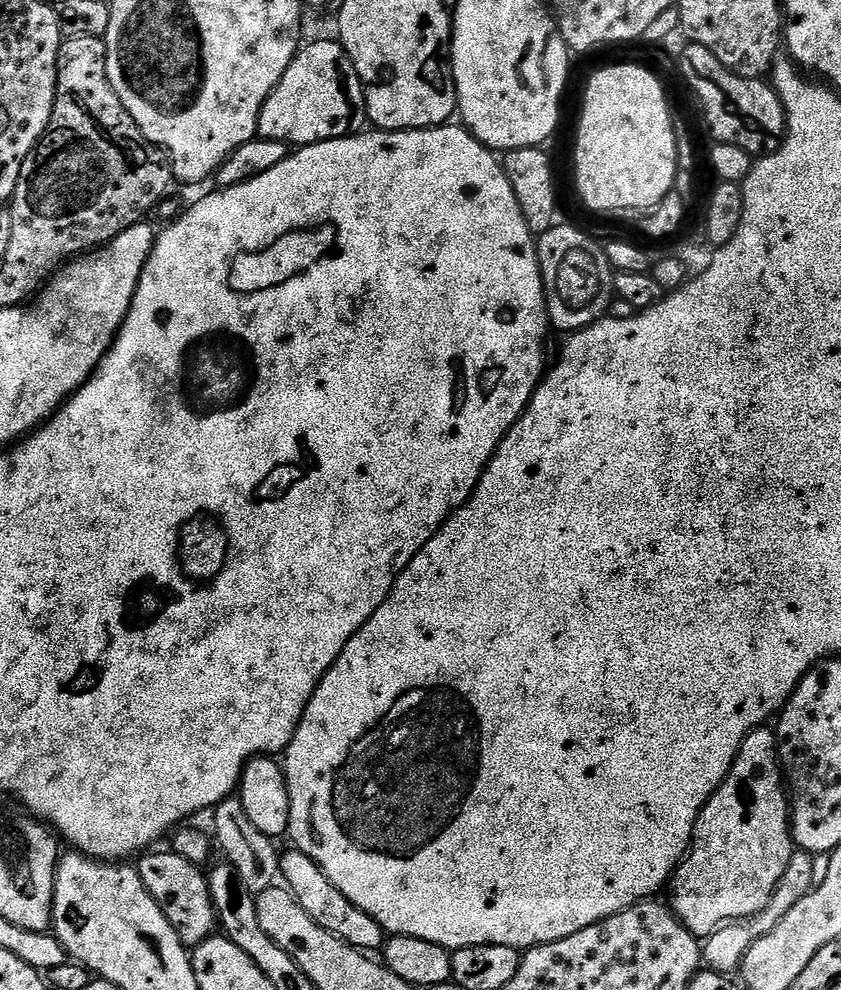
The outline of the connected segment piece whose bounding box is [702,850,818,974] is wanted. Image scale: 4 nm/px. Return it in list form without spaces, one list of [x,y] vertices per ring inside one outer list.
[[[793,851],[790,866],[786,866],[786,874],[778,882],[765,908],[758,914],[748,916],[745,920],[733,920],[732,923],[719,928],[714,935],[703,941],[702,960],[711,971],[725,974],[739,973],[740,964],[746,958],[750,946],[754,946],[758,938],[774,930],[774,926],[778,926],[778,922],[782,922],[782,918],[786,918],[786,914],[790,914],[790,910],[794,910],[794,906],[798,906],[798,902],[802,902],[802,898],[806,898],[806,894],[812,891],[818,880],[818,868],[816,872],[816,864],[812,860],[815,859],[811,852]]]

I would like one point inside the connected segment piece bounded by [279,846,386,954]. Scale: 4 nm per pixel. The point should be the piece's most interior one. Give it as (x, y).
(308, 884)

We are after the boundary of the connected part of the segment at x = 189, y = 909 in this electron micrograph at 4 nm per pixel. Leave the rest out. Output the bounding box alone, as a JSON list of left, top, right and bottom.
[138,850,218,946]

